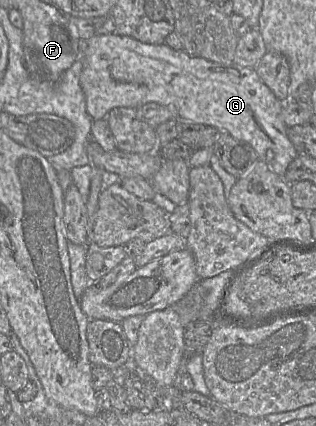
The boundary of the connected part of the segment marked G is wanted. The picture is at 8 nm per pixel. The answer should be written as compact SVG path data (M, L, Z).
M115 33L95 34L82 41L82 59L80 86L86 100L86 111L92 120L105 119L114 108L138 108L147 103L157 103L171 109L180 121L209 125L247 142L254 148L259 160L265 162L281 178L298 155L282 120L283 102L261 81L254 68L224 66L203 58L191 57L184 50L173 50L165 43L146 44Z

